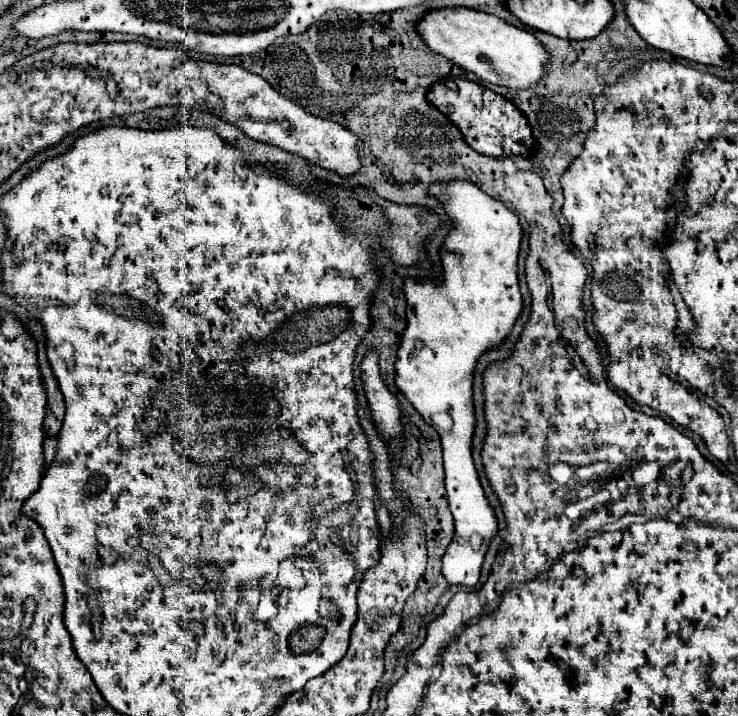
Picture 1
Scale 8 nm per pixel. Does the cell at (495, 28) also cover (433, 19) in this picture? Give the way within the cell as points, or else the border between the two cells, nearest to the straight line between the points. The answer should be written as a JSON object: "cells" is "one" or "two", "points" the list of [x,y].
{"cells":"one","points":[[464,33]]}

